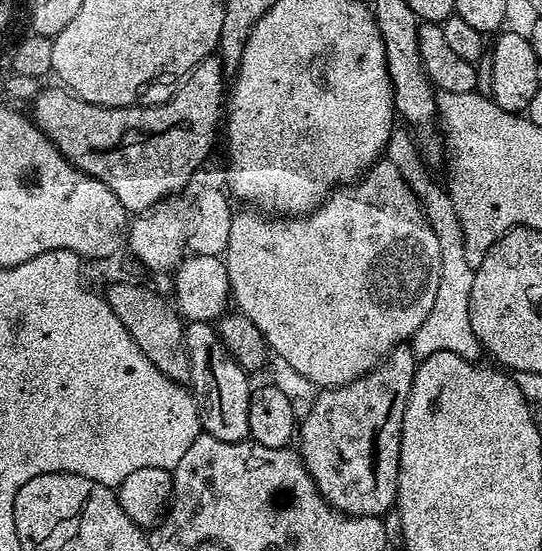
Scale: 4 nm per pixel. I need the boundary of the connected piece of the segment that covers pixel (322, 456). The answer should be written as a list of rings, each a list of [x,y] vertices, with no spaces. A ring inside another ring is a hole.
[[[403,345],[395,347],[381,363],[377,363],[371,371],[364,373],[356,381],[352,381],[343,387],[328,387],[317,392],[318,396],[314,399],[314,404],[310,407],[310,412],[306,416],[301,416],[300,430],[296,435],[296,447],[302,457],[302,464],[308,469],[308,473],[314,482],[314,490],[321,495],[335,511],[344,515],[377,515],[385,516],[385,511],[395,506],[398,498],[398,466],[400,465],[400,437],[402,436],[402,426],[404,425],[404,409],[408,405],[408,397],[412,389],[414,380],[414,369],[416,360],[414,352],[409,346]]]

